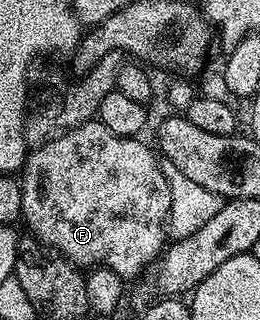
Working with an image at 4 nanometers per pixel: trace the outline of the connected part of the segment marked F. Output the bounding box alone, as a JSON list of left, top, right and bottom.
[20,119,172,279]

